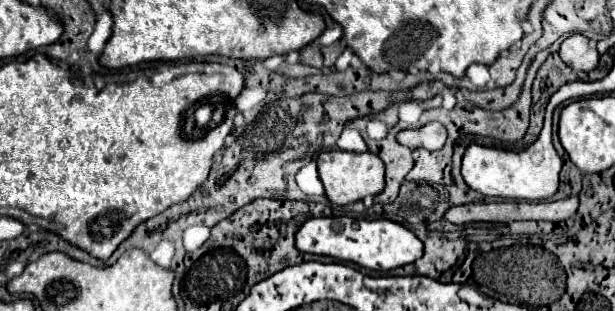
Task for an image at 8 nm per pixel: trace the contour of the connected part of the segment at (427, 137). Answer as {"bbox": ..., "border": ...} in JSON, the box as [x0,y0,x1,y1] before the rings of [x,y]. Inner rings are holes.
{"bbox":[398,123,448,151],"border":[[[428,123],[424,127],[416,129],[404,129],[398,133],[398,141],[410,149],[428,149],[428,151],[438,151],[448,137],[448,131],[440,123]]]}

